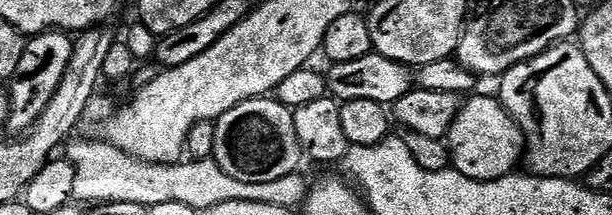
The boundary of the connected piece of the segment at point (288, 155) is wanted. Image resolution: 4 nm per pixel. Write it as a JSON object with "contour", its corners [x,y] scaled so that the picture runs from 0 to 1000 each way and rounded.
{"contour":[[[422,456],[405,465],[364,530],[351,563],[351,698],[348,740],[355,767],[377,828],[391,828],[391,847],[451,847],[456,828],[469,828],[487,795],[495,763],[489,642],[482,623],[482,567],[479,521],[469,493],[462,493],[449,456]]]}

